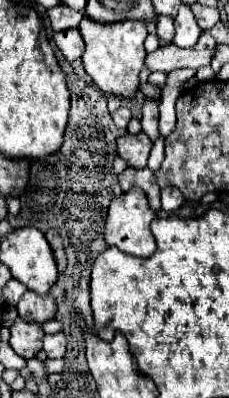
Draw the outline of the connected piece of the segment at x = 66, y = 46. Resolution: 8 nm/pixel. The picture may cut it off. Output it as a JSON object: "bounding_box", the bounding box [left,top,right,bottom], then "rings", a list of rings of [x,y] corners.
{"bounding_box":[55,29,85,63],"rings":[[[67,29],[65,33],[55,33],[55,43],[59,47],[59,51],[65,55],[65,59],[71,63],[75,59],[79,59],[85,51],[85,41],[79,33],[79,29]]]}

